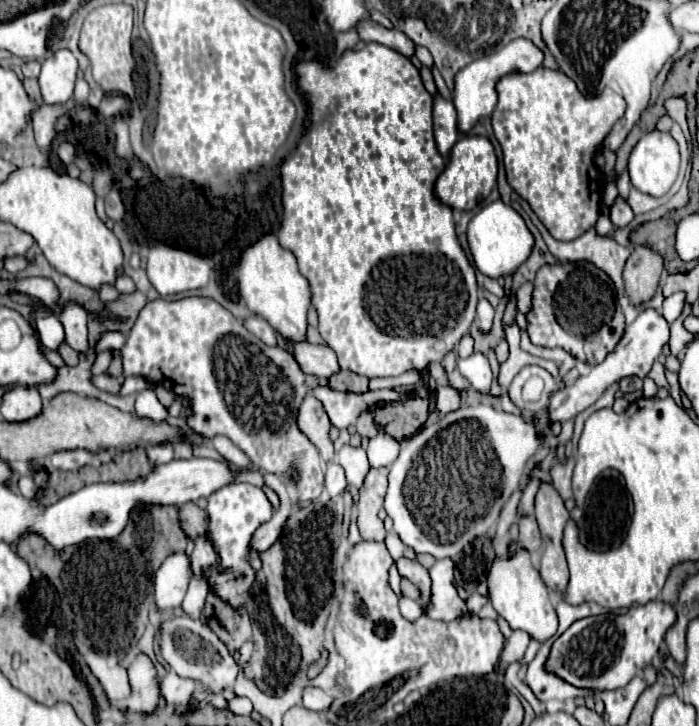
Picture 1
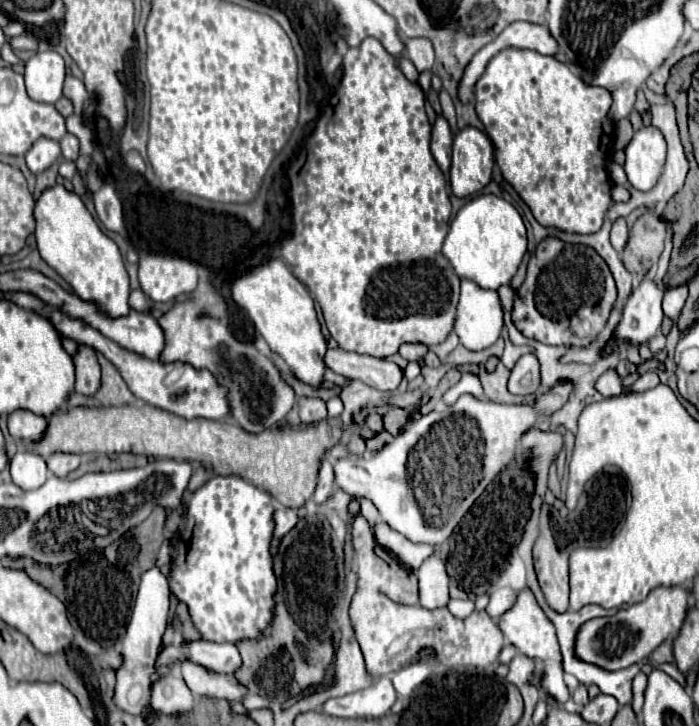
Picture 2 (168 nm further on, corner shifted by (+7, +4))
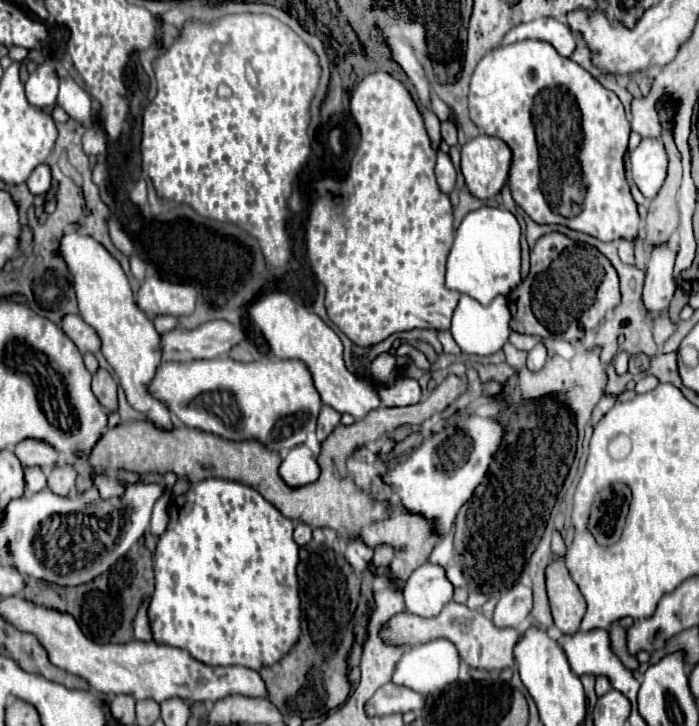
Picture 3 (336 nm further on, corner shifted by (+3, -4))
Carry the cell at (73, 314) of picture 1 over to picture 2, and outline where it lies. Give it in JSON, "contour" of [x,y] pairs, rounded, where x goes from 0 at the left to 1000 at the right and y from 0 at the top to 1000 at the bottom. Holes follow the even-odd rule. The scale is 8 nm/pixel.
{"contour":[[[113,477],[113,488],[104,496],[107,496],[107,507],[110,507],[107,540],[116,540],[122,545],[133,545],[144,532],[144,507],[142,507],[133,479]]]}

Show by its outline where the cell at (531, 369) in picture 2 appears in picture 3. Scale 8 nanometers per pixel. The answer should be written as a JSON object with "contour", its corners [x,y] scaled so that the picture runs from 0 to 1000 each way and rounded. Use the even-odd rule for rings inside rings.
{"contour":[[[768,474],[754,490],[754,507],[760,512],[768,512],[768,510],[774,510],[780,504],[780,499],[783,499],[783,482],[780,482],[777,474]]]}

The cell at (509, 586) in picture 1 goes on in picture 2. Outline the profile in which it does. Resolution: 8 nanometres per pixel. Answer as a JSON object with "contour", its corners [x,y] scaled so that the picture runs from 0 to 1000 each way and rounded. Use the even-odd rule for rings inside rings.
{"contour":[[[754,810],[742,815],[737,835],[717,848],[714,865],[722,873],[722,882],[728,887],[734,887],[745,901],[751,901],[754,906],[771,909],[777,915],[777,931],[771,937],[771,950],[777,956],[788,959],[797,970],[808,970],[817,956],[814,956],[811,942],[805,939],[805,928],[808,926],[805,926],[805,915],[803,915],[805,909],[803,909],[800,884],[797,884],[797,876],[794,876],[794,865],[791,865],[791,860],[785,860],[785,851],[771,837],[768,826],[763,826],[763,818]]]}

